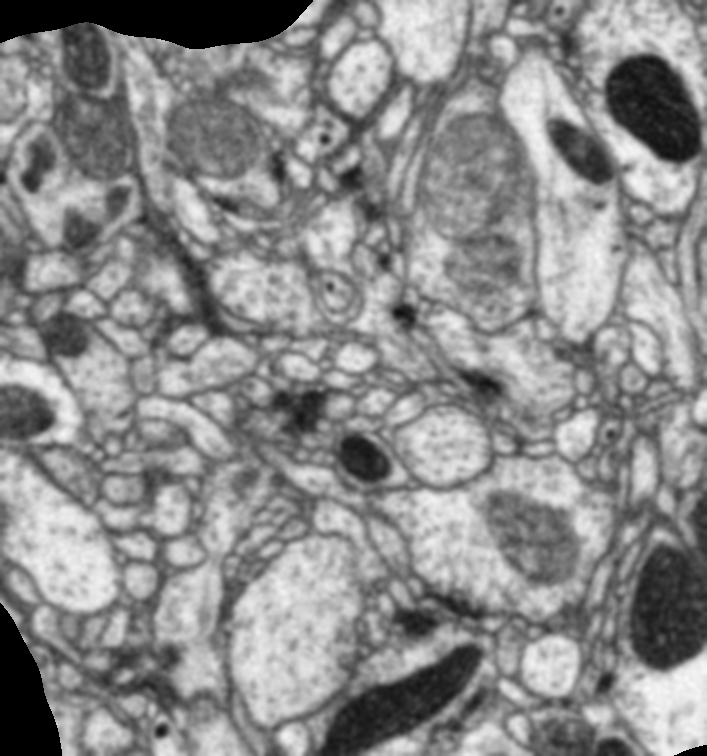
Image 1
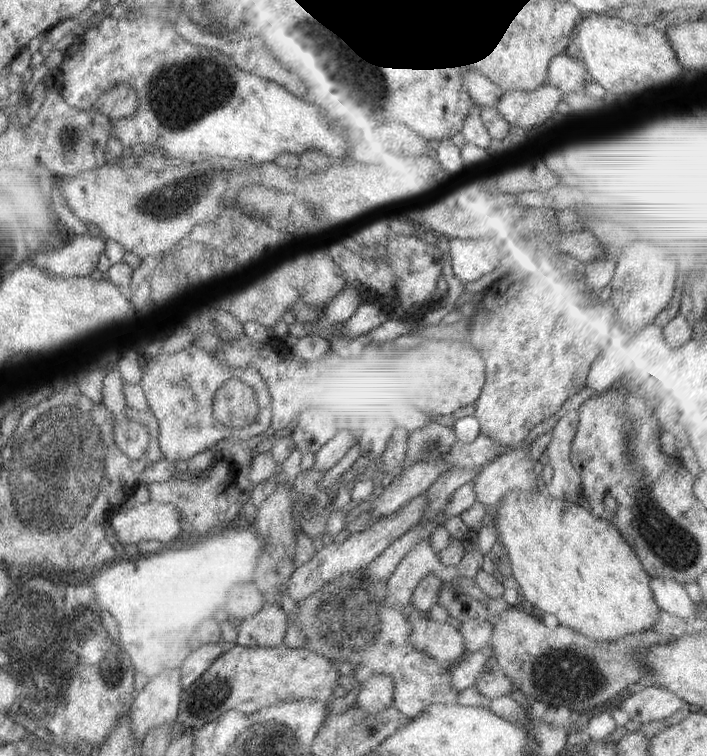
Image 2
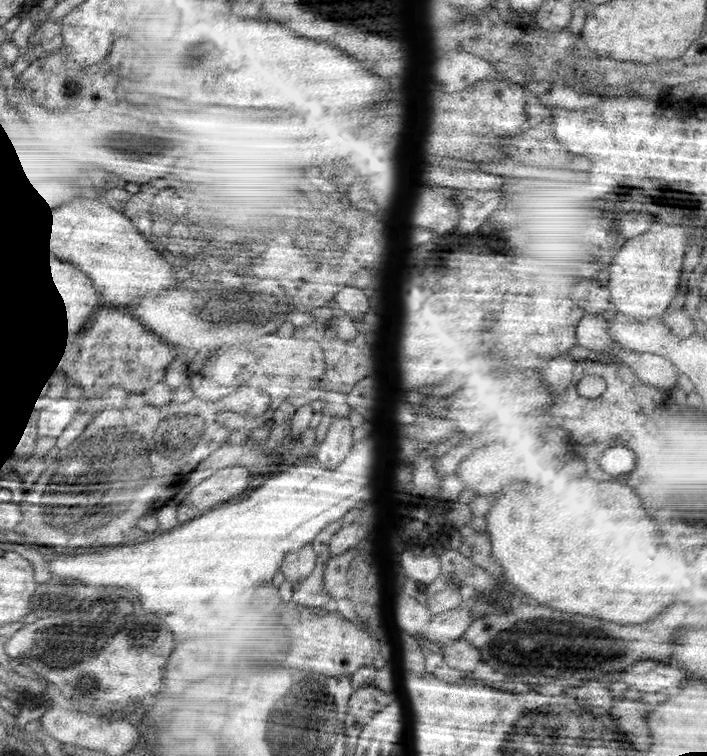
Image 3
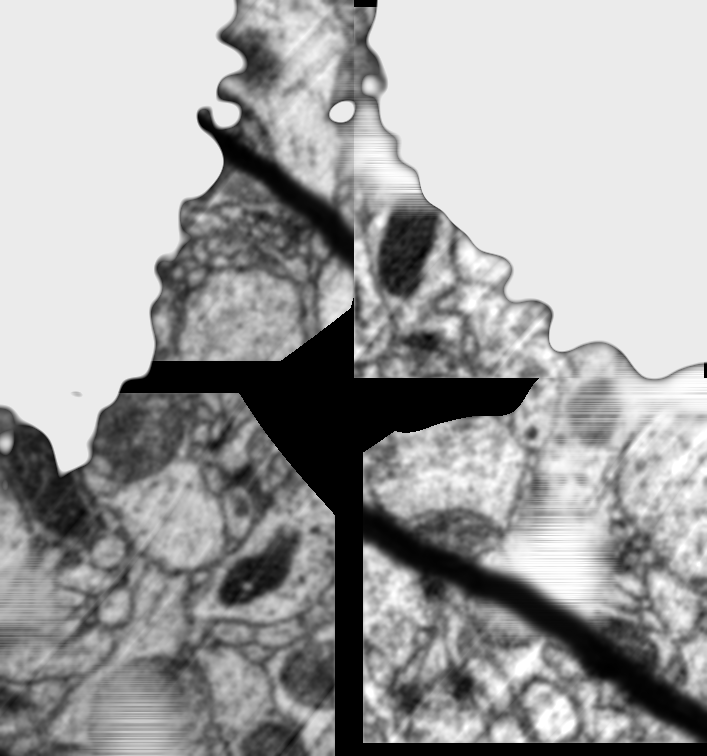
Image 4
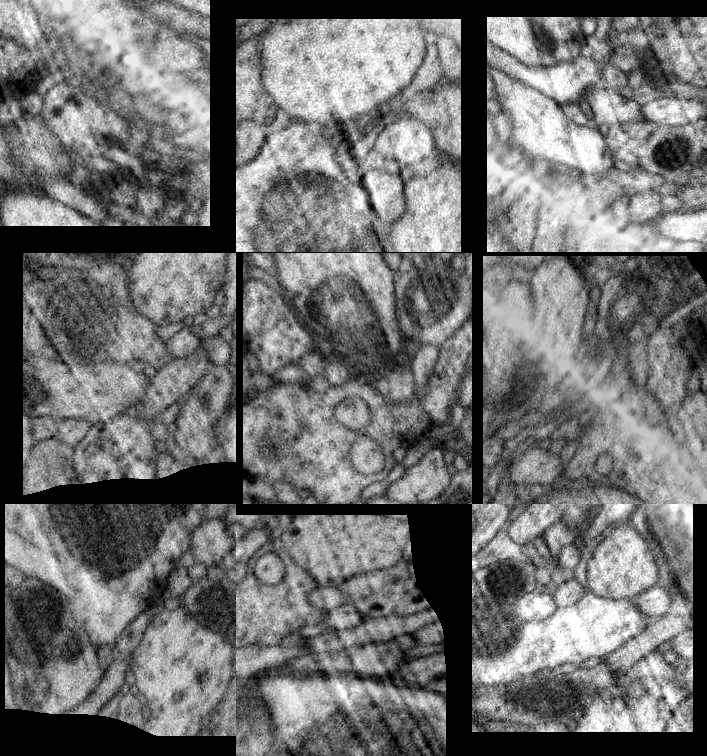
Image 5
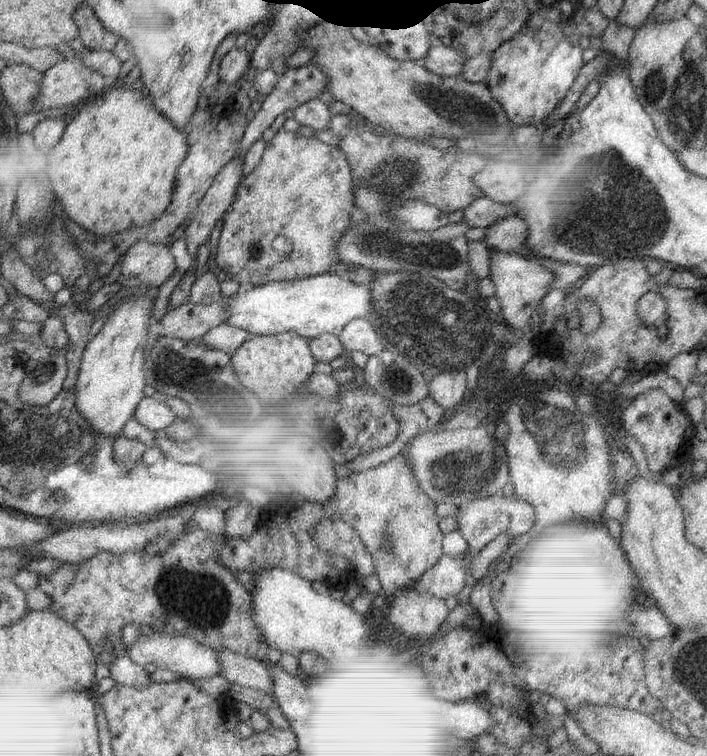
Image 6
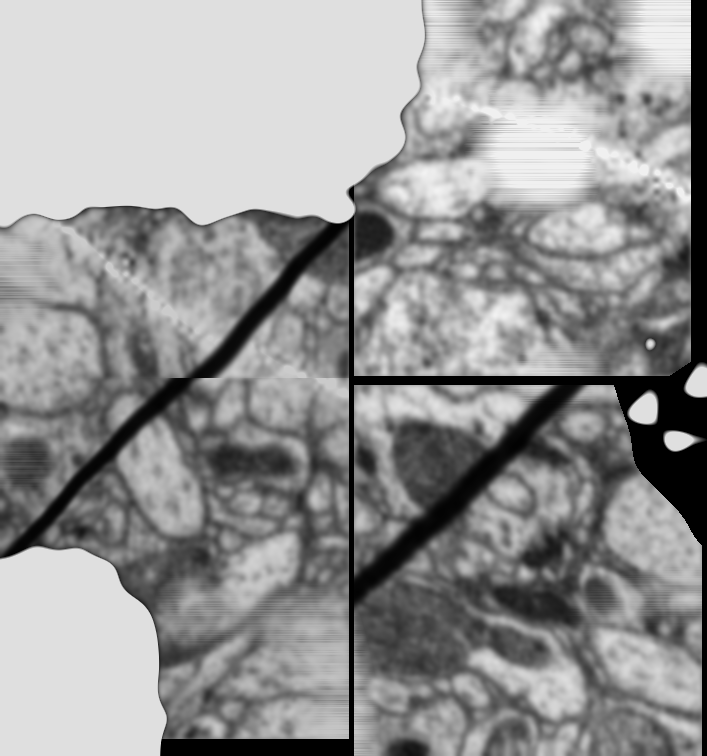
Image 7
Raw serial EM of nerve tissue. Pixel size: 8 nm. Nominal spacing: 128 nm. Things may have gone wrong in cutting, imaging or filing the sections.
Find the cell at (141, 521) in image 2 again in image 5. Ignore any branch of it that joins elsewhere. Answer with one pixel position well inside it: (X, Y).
(426, 481)

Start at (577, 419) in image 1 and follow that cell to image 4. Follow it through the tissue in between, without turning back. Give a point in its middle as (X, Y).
(553, 716)

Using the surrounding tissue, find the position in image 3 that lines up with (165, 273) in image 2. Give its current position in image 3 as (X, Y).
(162, 201)

